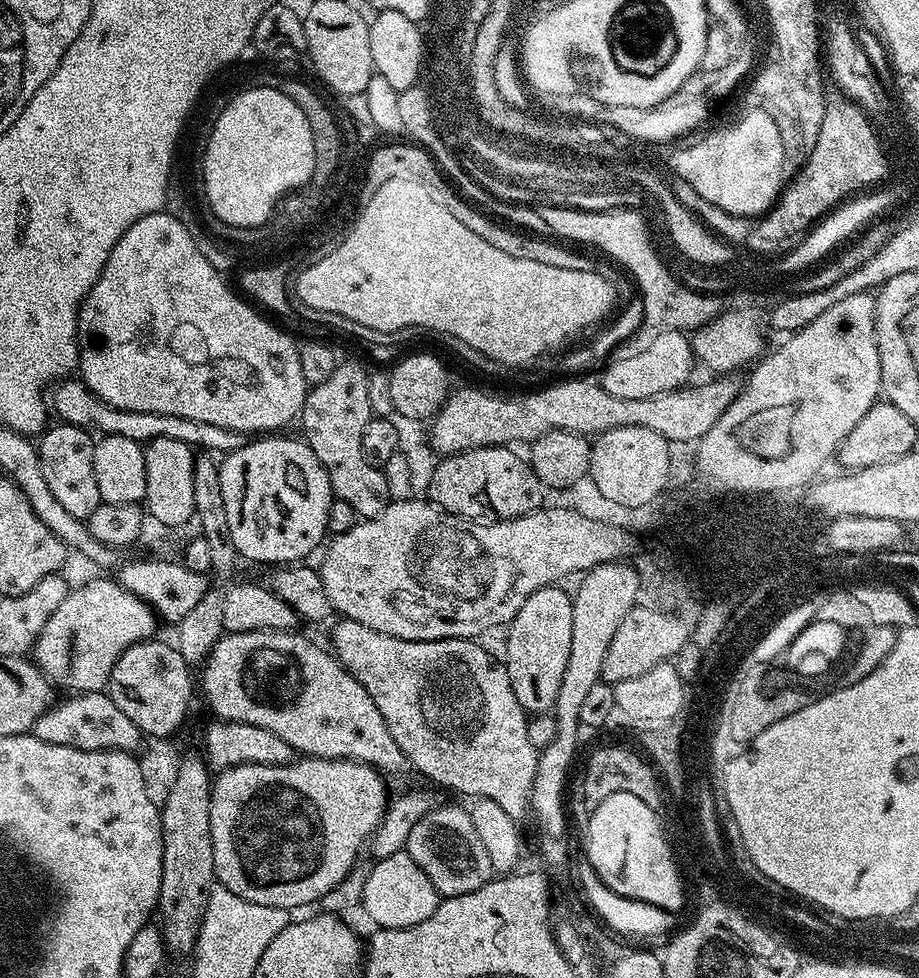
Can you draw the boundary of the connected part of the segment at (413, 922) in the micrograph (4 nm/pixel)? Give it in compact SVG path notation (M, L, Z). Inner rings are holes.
M407 850L390 854L390 858L375 861L368 868L362 912L373 920L373 925L381 928L418 926L418 922L426 922L426 918L434 914L437 903L436 888Z

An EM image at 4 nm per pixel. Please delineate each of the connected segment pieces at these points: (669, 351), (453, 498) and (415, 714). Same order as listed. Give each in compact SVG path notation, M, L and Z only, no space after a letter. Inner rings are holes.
M678 330L656 332L653 340L645 348L632 352L629 356L617 355L602 369L602 387L614 398L654 398L658 394L675 392L685 387L692 376L692 341Z
M508 446L468 448L439 461L430 481L427 499L466 520L513 520L536 511L542 504L542 485L531 463Z
M343 617L332 630L330 646L338 661L373 698L394 742L398 742L409 765L428 779L425 781L441 789L461 792L467 798L490 798L520 822L530 812L538 750L530 742L529 717L514 698L508 668L479 644L472 638L394 638Z

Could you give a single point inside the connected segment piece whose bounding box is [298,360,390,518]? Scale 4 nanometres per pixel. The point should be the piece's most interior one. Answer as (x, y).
(335, 413)

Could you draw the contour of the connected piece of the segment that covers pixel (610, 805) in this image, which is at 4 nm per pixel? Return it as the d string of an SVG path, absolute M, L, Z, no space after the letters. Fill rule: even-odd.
M614 794L591 809L589 816L592 817L588 820L586 843L592 848L592 860L596 860L594 868L604 872L604 880L608 880L612 888L620 888L620 892L628 892L628 896L644 896L644 900L668 904L668 908L685 907L685 885L677 859L659 818L642 798L634 798L634 794Z

